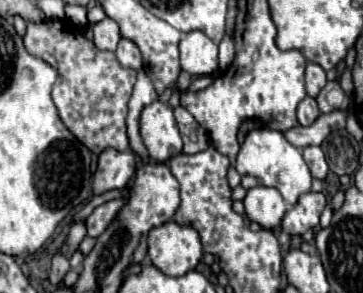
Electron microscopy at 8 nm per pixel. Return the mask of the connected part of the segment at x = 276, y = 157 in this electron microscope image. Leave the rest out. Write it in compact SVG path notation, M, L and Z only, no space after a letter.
M272 129L250 131L246 141L240 147L234 167L240 175L258 177L266 187L278 189L288 205L298 203L300 195L304 195L312 189L312 175L310 175L310 169L302 157L302 151L298 147L290 145L280 131L272 131Z

